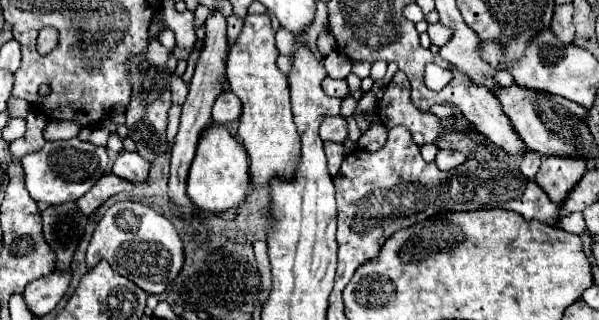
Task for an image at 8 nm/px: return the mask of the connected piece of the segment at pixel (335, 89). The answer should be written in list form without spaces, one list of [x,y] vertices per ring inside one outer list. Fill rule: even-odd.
[[[326,78],[324,82],[322,82],[322,88],[324,88],[324,92],[328,94],[328,96],[346,96],[348,94],[348,88],[346,88],[346,82],[344,80],[334,80],[334,78]]]

